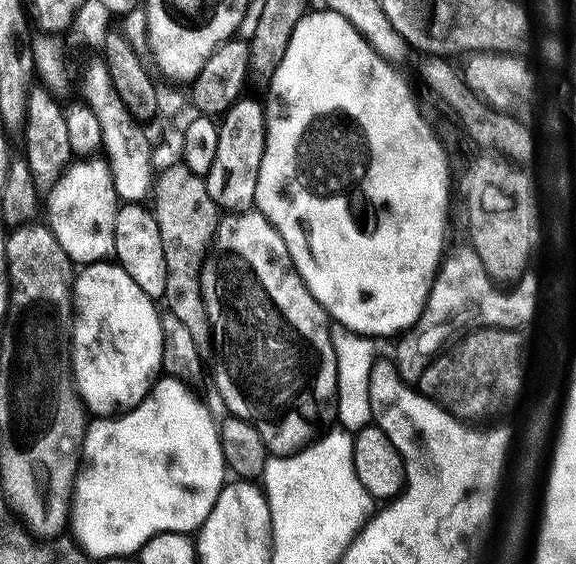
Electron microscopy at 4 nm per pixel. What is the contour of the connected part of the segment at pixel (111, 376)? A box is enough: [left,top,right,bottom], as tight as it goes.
[70,261,162,417]

